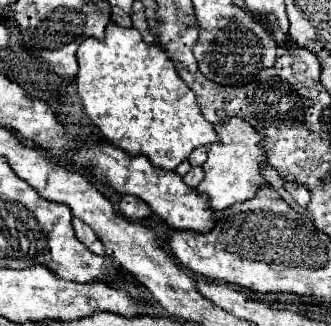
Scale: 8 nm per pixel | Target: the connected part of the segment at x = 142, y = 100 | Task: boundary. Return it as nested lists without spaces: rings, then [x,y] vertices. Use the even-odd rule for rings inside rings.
[[[108,23],[104,39],[90,37],[82,41],[82,45],[78,47],[78,63],[80,71],[76,75],[76,85],[88,117],[112,145],[124,149],[126,153],[144,155],[154,167],[174,171],[182,161],[190,157],[194,149],[218,141],[214,125],[208,123],[200,113],[194,91],[190,91],[188,85],[182,83],[172,61],[168,61],[166,53],[162,53],[158,45],[146,45],[142,41],[138,29]]]

